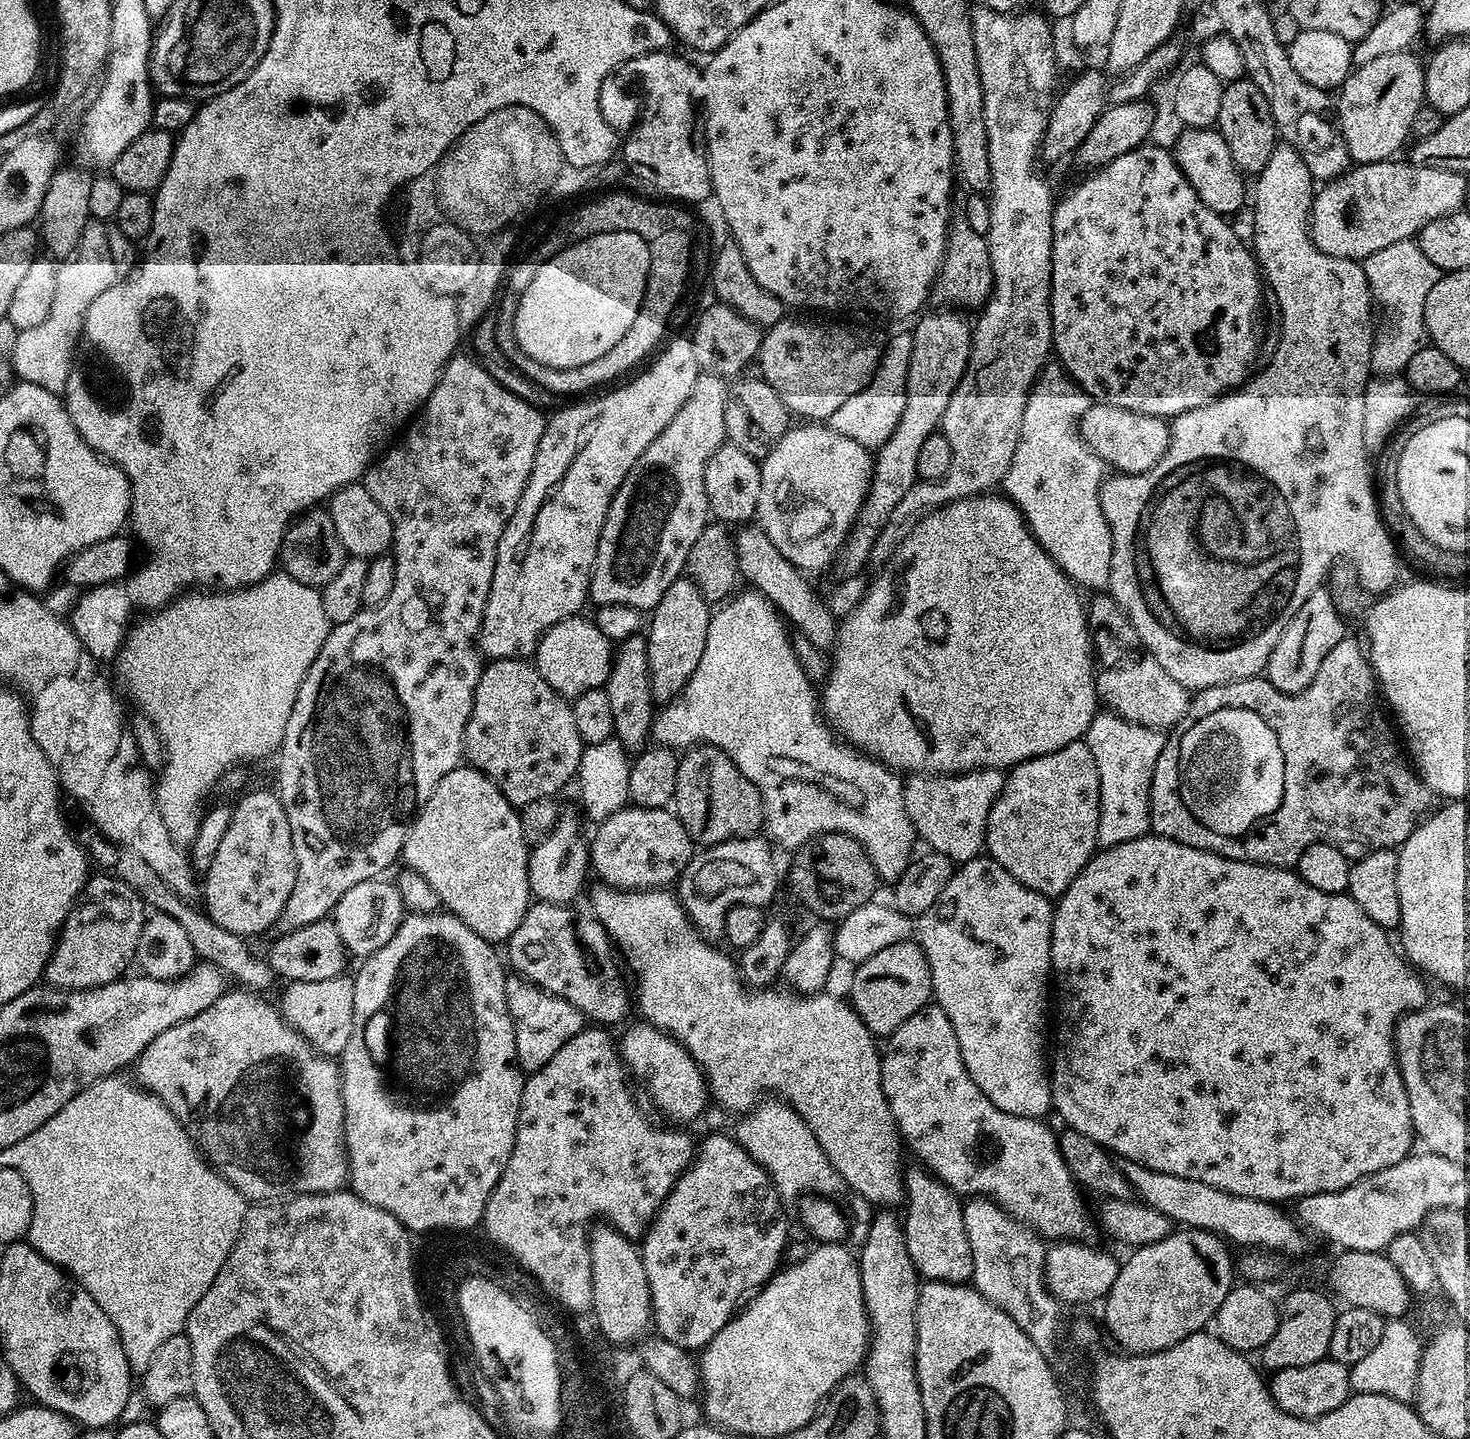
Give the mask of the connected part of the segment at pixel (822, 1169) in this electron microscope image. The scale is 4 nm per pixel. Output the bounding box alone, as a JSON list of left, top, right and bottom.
[734,1098,845,1202]

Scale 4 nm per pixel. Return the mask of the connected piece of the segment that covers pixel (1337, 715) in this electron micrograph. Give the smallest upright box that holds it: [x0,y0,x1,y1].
[1150,638,1434,869]

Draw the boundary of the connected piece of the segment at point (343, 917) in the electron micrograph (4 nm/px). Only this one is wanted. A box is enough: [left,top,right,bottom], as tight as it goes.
[334,878,406,958]

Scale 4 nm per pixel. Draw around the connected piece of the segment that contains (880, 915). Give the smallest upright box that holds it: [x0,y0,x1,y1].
[832,854,1053,1120]

